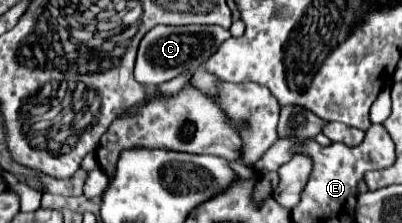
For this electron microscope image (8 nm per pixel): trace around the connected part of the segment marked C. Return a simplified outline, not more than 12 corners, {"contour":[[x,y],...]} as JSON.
{"contour":[[157,25],[141,39],[135,79],[147,87],[207,61],[231,33]]}

